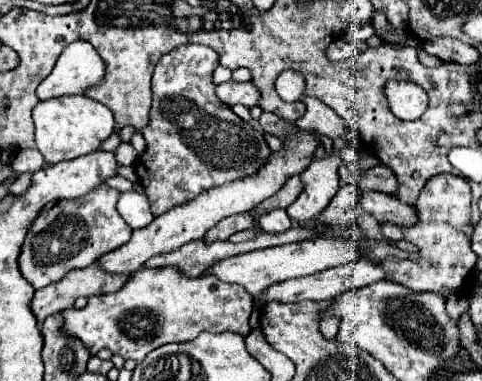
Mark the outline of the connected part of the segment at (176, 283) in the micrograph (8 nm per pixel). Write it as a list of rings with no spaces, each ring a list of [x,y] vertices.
[[[174,267],[164,269],[140,269],[130,275],[130,279],[124,283],[122,289],[116,293],[96,295],[88,299],[88,305],[84,309],[64,309],[62,311],[62,325],[60,331],[66,335],[72,335],[84,343],[84,347],[90,351],[90,355],[96,355],[100,349],[110,349],[114,355],[120,355],[124,359],[142,361],[150,351],[154,351],[160,345],[166,343],[184,343],[196,339],[202,331],[208,333],[240,333],[246,337],[250,333],[248,317],[252,313],[254,301],[248,291],[240,285],[224,283],[212,275],[188,279],[180,275]]]

